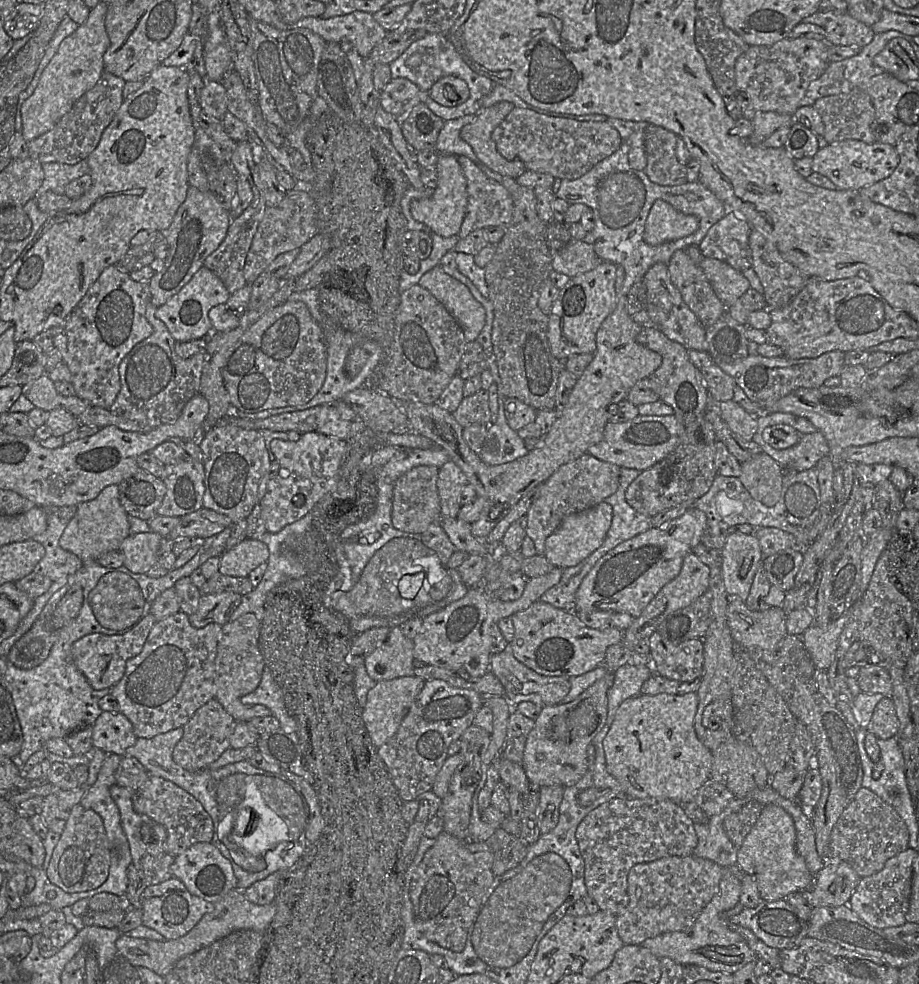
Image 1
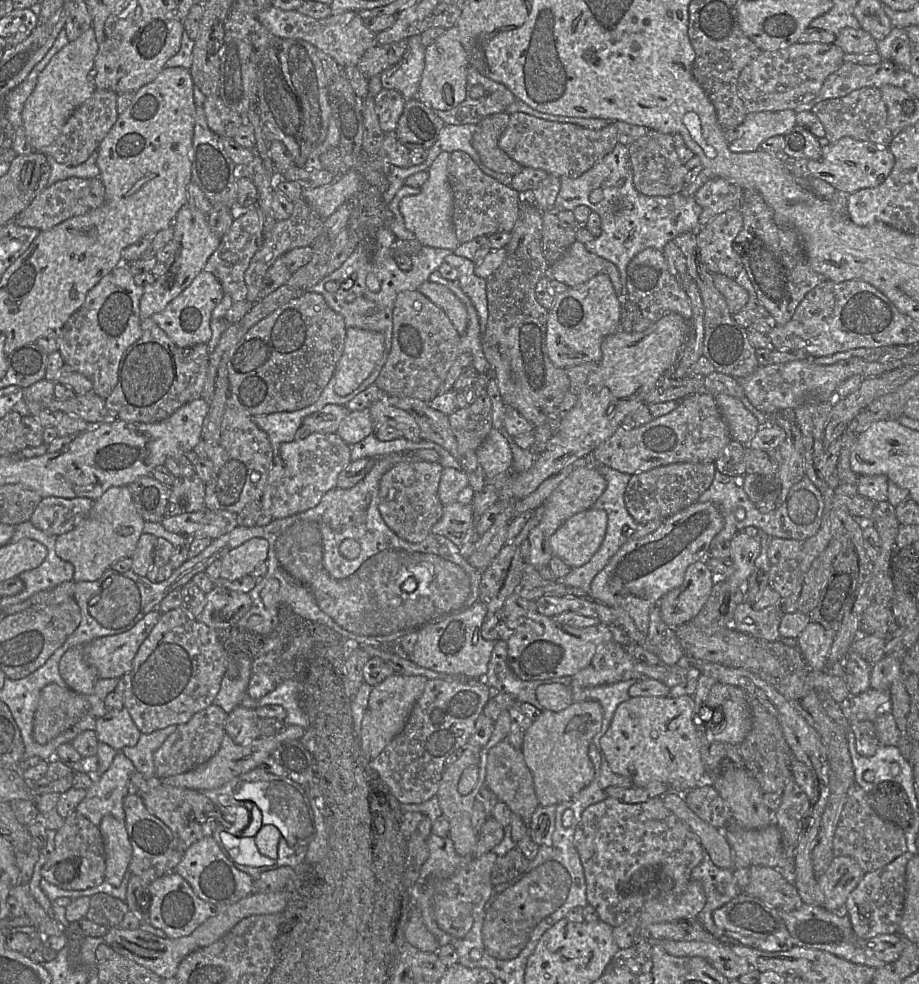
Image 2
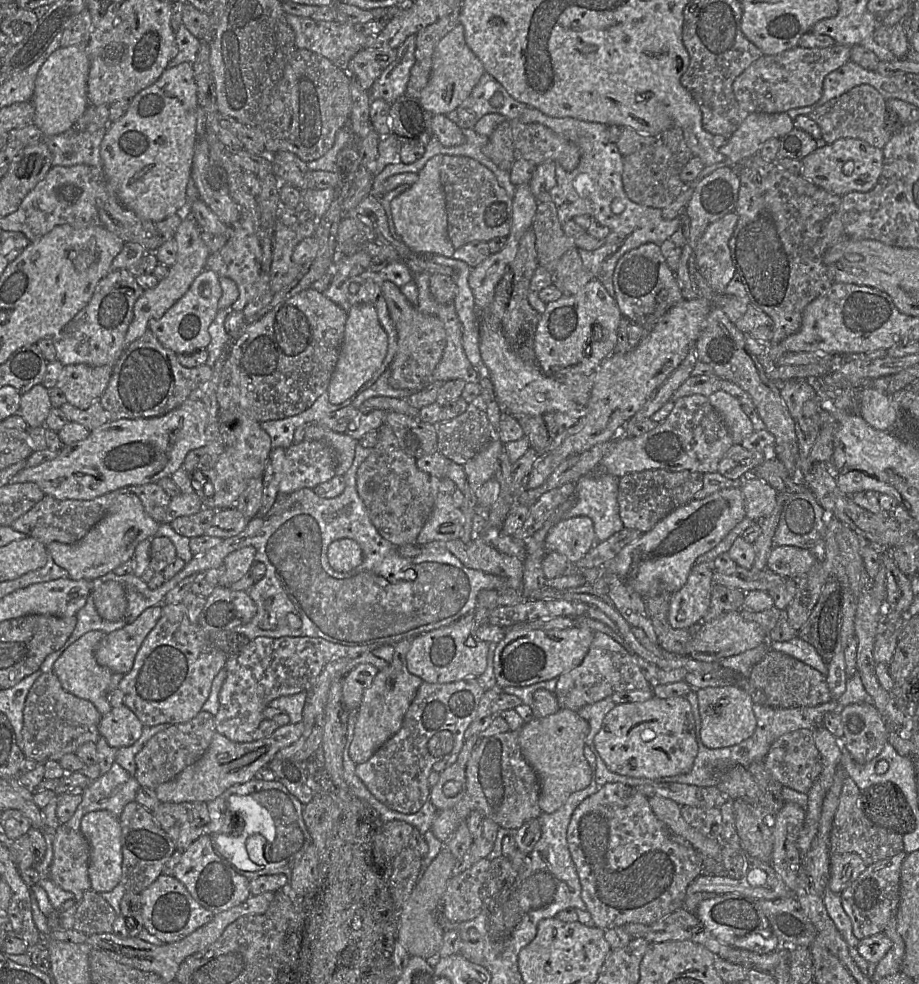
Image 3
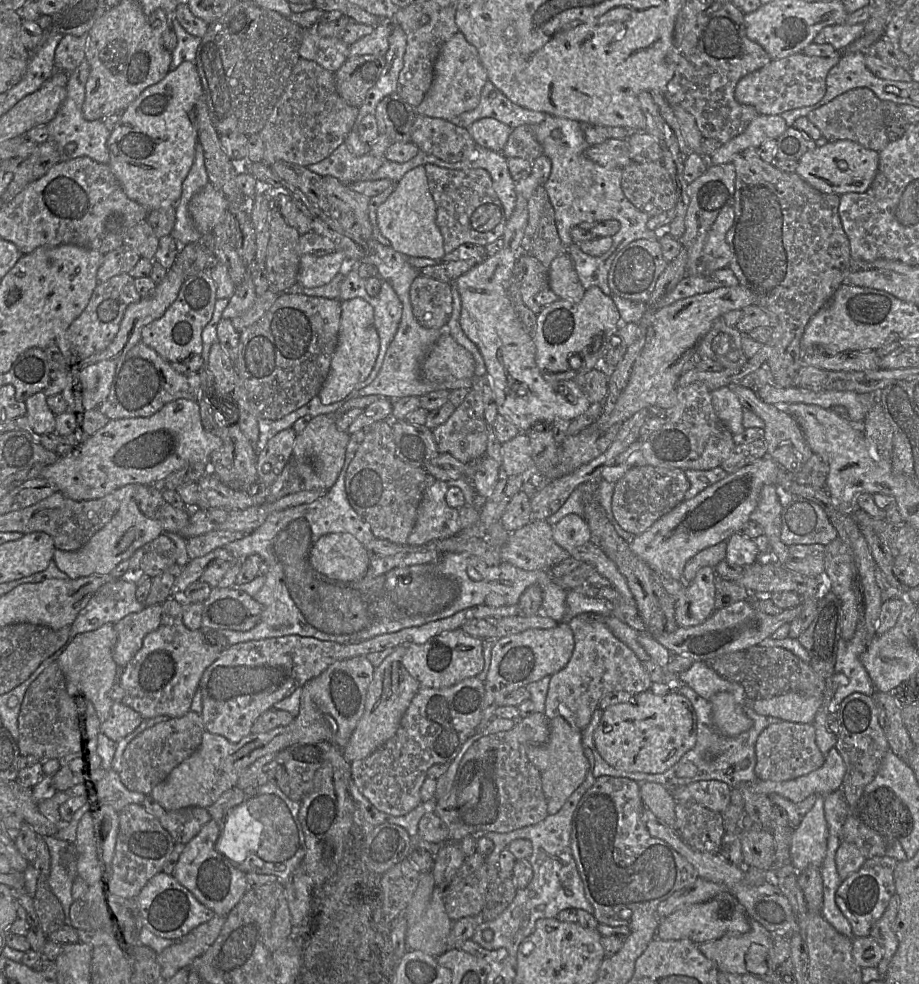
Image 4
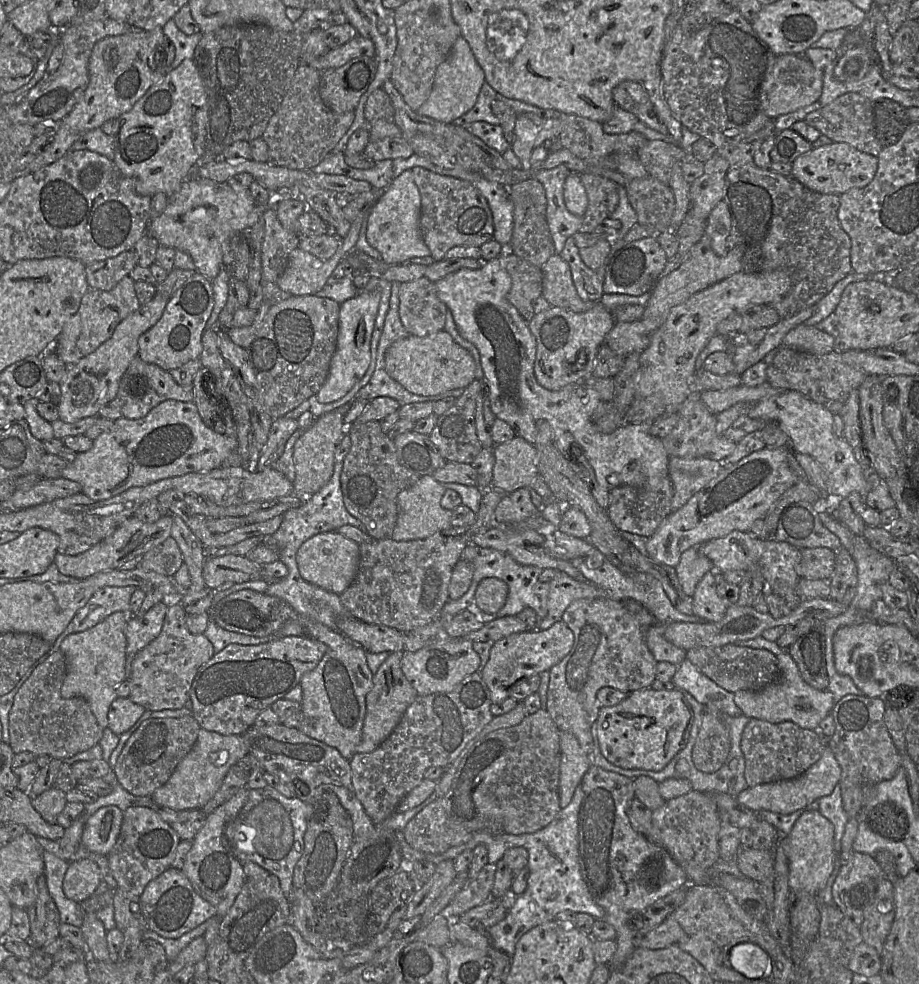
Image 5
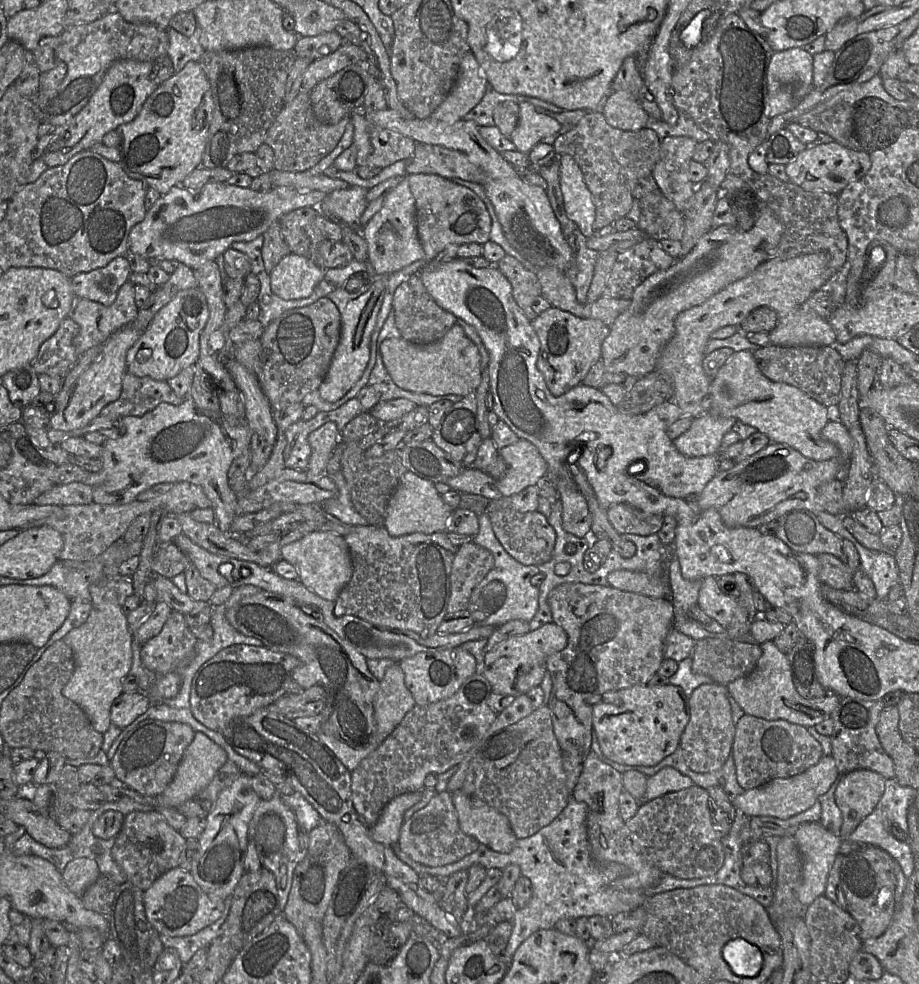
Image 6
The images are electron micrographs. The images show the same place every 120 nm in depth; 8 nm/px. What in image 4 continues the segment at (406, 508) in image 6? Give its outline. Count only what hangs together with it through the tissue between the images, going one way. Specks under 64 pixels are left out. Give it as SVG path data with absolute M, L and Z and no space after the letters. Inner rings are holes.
M436 480L425 490L415 526L406 542L408 545L422 546L461 531L458 509L448 506L445 500L448 489L447 482Z

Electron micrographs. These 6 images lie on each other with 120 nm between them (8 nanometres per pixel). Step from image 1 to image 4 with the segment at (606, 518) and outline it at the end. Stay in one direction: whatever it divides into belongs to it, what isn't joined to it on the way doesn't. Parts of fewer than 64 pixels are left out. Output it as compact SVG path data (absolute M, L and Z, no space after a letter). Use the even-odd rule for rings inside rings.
M568 514L553 527L553 539L564 550L572 550L590 542L590 529L578 514Z

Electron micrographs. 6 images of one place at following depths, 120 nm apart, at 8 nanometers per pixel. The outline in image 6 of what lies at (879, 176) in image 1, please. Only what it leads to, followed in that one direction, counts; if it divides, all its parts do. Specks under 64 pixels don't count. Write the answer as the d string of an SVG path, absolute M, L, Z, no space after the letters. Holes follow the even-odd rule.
M837 142L811 145L785 166L790 181L805 191L838 195L848 184L861 179L871 168L868 152L853 150Z

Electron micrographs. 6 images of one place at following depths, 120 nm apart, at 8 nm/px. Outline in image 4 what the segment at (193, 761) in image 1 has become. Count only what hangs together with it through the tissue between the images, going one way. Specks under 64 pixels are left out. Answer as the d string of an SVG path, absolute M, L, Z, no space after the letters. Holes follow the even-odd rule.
M194 711L184 716L170 718L145 729L126 747L119 776L122 783L131 791L149 795L169 774L200 747L205 726L201 717Z

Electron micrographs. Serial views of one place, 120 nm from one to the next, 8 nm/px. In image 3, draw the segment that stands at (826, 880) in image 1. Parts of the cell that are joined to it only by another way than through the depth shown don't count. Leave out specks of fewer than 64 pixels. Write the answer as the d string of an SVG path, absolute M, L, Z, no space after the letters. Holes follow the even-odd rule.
M857 853L831 854L828 888L840 894L866 869Z

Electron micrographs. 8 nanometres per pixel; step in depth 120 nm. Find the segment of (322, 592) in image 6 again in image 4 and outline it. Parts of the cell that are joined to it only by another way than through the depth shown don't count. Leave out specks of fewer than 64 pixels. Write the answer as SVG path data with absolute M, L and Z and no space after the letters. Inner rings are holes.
M333 533L318 539L311 549L309 561L318 573L350 583L366 575L369 552L352 534Z

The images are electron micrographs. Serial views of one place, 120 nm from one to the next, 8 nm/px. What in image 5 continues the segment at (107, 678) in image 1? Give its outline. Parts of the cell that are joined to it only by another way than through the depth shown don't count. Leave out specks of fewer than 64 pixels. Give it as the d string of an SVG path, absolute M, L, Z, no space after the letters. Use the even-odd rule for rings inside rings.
M159 602L143 616L129 616L124 633L127 640L127 655L136 655L161 632L168 605Z

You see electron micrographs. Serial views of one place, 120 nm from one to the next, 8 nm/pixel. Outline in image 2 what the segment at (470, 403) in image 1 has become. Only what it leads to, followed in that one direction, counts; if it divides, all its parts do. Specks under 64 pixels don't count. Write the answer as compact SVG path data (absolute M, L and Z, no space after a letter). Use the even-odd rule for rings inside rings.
M482 394L468 407L456 409L448 415L448 419L457 440L459 456L468 451L476 451L492 429L491 400L487 394Z

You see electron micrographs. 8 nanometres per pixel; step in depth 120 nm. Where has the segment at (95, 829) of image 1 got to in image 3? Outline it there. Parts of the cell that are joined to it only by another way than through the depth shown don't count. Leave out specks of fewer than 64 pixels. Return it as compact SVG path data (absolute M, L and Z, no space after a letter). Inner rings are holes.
M60 824L54 832L52 847L53 858L48 878L60 888L75 895L90 890L90 845L81 831Z

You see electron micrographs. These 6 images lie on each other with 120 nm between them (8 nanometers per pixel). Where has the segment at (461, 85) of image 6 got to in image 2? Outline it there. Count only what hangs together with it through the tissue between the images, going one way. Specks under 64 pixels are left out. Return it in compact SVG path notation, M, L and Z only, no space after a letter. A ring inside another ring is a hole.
M454 25L426 47L425 67L416 98L432 110L455 108L466 98L468 66L467 53L459 41L459 29Z

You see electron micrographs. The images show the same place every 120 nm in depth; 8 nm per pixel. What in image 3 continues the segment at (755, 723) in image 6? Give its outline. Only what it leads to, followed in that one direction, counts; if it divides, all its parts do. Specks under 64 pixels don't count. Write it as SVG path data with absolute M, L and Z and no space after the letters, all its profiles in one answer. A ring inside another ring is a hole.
M797 729L780 736L770 746L763 763L773 778L784 787L807 794L822 772L820 756L814 743L813 729Z

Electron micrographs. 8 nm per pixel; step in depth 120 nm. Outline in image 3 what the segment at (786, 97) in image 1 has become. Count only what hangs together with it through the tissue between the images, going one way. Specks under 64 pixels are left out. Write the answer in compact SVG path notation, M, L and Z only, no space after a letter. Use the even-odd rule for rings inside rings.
M835 44L826 48L797 45L777 55L763 55L734 80L733 93L749 113L781 113L810 106L821 98L825 77L849 61L850 53L850 46Z

